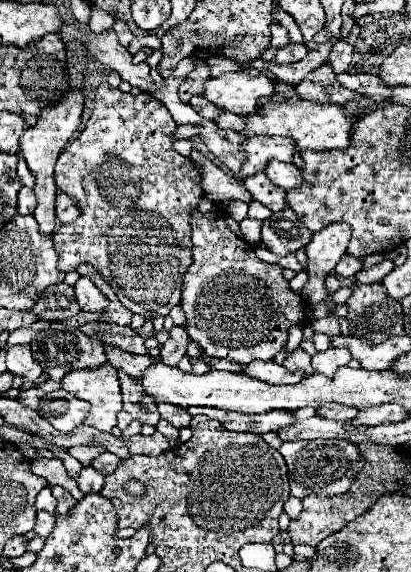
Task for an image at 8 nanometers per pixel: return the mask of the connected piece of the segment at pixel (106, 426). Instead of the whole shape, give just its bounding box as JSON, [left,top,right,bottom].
[61,364,123,432]

